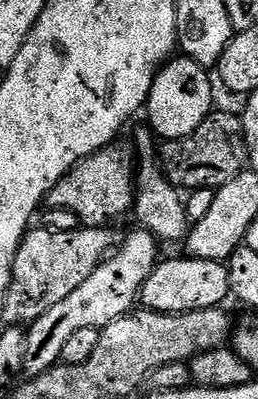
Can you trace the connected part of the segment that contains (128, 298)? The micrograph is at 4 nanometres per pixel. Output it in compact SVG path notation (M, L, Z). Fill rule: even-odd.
M134 228L123 242L121 239L117 249L98 265L96 272L92 272L92 276L88 276L88 280L84 280L84 284L80 284L80 288L76 288L72 296L68 296L68 300L60 300L56 308L48 308L44 316L29 323L24 352L25 373L30 376L42 374L59 365L64 344L76 331L83 328L101 328L112 324L112 320L120 320L125 314L131 313L139 305L148 276L160 261L158 246L160 247L159 239L153 234Z

